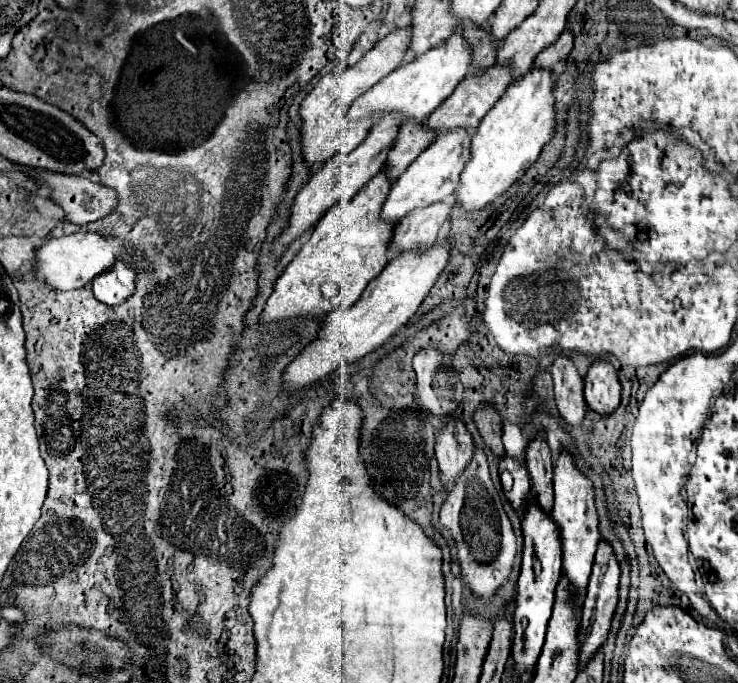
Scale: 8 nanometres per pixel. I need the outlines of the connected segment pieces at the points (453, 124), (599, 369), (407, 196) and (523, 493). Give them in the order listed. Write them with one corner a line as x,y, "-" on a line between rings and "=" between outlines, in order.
491,67
487,69
487,75
479,75
479,79
471,79
471,75
467,75
457,87
455,91
429,115
429,119
425,121
425,127
429,127
435,133
441,131
453,131
453,129
467,129
473,131
483,115
497,103
497,99
505,93
505,89
511,83
511,73
505,67
=
593,363
585,377
585,401
601,417
611,415
621,403
621,385
613,365
=
459,131
459,135
437,135
435,141
393,183
383,203
381,219
387,223
399,223
407,213
415,209
423,209
451,197
455,183
459,181
459,171
463,171
463,163
467,161
469,143
471,135
467,135
467,131
=
503,457
499,461
499,473
503,473
503,471
509,471
511,477
513,477
513,491
507,493
507,501
511,503
511,507
515,511
523,511
525,505
527,505
529,493
531,493
529,475
527,475
525,467
519,461
513,461
509,457

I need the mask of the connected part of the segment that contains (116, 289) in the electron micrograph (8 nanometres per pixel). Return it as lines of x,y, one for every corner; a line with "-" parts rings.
117,259
109,271
103,271
103,275
97,275
91,281
91,289
99,301
107,305
119,305
135,289
133,269
129,269
125,263

